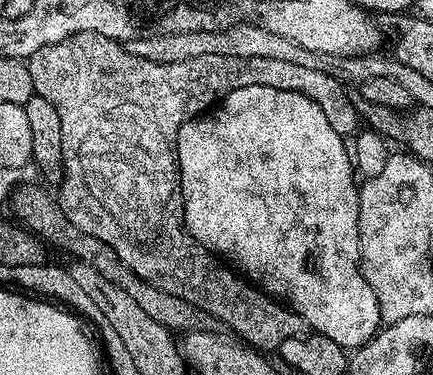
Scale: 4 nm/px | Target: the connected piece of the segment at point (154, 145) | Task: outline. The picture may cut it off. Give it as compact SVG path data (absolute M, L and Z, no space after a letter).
M78 33L72 37L66 37L64 41L47 45L41 51L37 51L32 55L27 61L27 66L33 75L33 87L36 94L44 97L49 103L53 103L53 107L61 119L63 180L57 186L57 200L61 211L65 211L65 215L69 219L69 223L73 223L73 227L81 227L81 231L85 231L85 235L93 235L97 239L101 239L101 243L113 247L113 251L117 251L121 263L125 263L125 267L132 269L141 280L148 281L153 287L157 287L177 299L185 299L185 303L193 303L193 307L208 313L210 317L215 318L220 326L228 325L232 329L232 331L230 330L232 334L240 333L240 335L235 335L242 338L250 348L256 351L266 351L265 349L275 351L278 350L281 343L285 343L285 339L304 336L305 322L300 313L292 311L286 304L280 303L276 298L252 285L250 281L237 275L234 268L220 263L212 254L208 253L204 245L200 245L198 241L194 241L191 238L191 234L188 233L187 227L183 223L183 192L179 186L179 160L175 154L175 140L177 139L177 131L186 121L208 112L212 106L222 101L224 95L229 91L233 91L237 87L249 87L250 85L277 87L281 91L297 91L301 95L313 99L313 103L317 103L317 107L321 107L321 111L325 111L325 119L329 119L329 124L333 126L333 131L337 131L345 139L350 138L360 128L361 118L354 107L352 94L350 92L346 93L343 90L346 89L344 82L338 81L336 77L331 77L325 71L313 71L310 67L300 67L298 63L285 63L285 59L197 55L197 59L189 59L188 61L173 63L172 65L162 65L161 63L153 63L149 59L141 59L137 55L130 53L126 44L114 41L113 39L105 39L105 35L97 35L96 33Z

